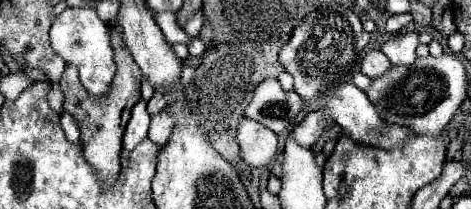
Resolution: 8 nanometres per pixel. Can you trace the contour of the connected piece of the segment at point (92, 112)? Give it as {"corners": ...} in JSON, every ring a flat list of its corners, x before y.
{"corners":[[116,20,110,24,110,40,112,40,114,60,116,60,118,70,116,70,116,76,112,80,112,86,110,86,108,94,104,94,104,96,88,94,78,80,78,68,76,66,66,66,66,70,60,78,60,86,62,86,62,92,64,92,64,112,70,112,78,120,80,130,82,130,80,142,82,142,82,148,84,148,84,156,86,156,88,164,96,168,100,180,106,182,106,184,112,184,116,180,118,172,120,172,120,150,122,150,124,128,130,120,134,104,140,100,138,66,134,64,134,58,124,44,122,28]]}

